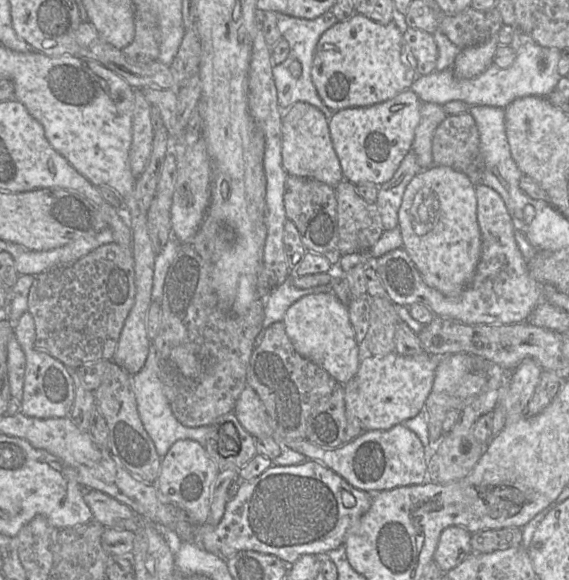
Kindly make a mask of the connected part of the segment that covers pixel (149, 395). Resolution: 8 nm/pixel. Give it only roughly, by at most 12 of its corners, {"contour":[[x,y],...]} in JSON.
{"contour":[[152,343],[132,375],[140,419],[164,457],[177,440],[205,447],[212,424],[188,427],[164,394]]}

